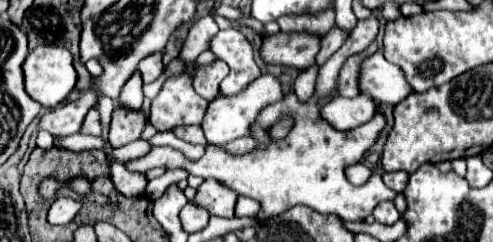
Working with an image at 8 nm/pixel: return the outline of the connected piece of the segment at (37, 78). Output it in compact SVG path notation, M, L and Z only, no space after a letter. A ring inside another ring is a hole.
M60 46L34 48L24 62L24 76L26 92L50 110L68 98L78 80L72 54Z

